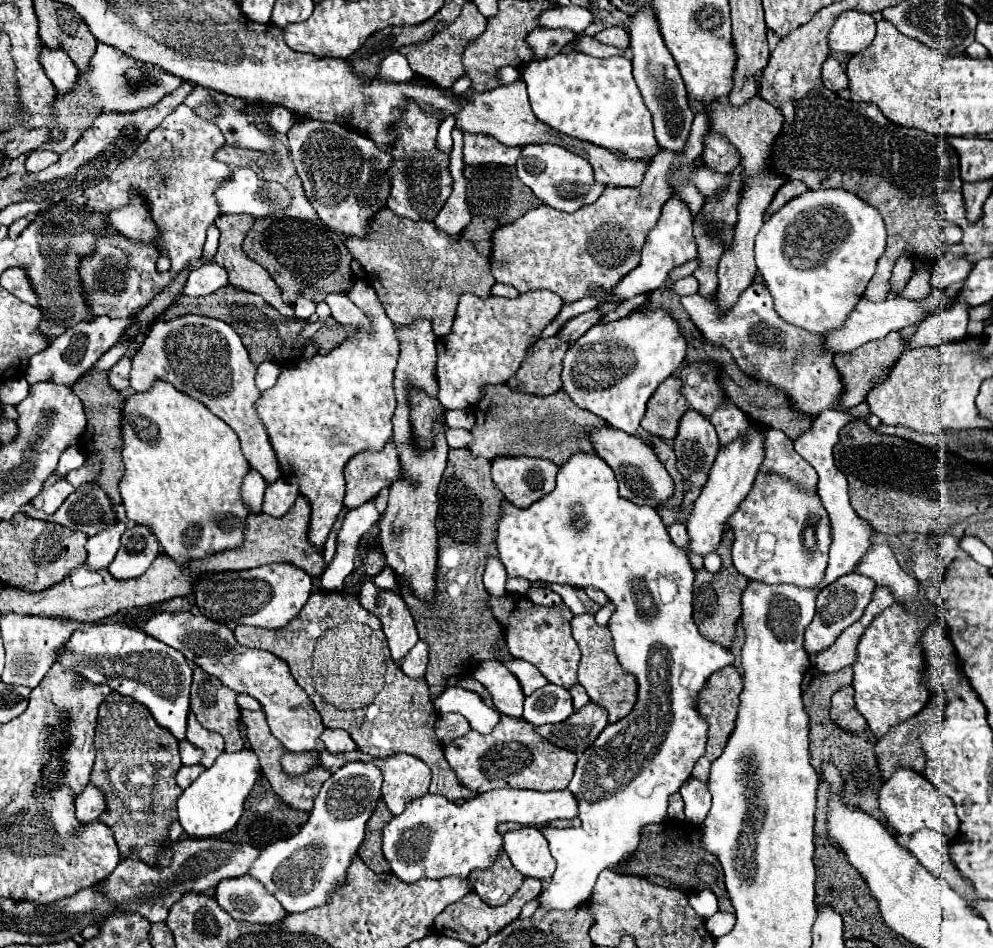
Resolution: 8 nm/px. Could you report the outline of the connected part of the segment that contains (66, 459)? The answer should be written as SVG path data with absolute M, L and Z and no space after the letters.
M69 447L69 449L63 451L63 455L61 455L59 463L57 463L59 467L55 469L55 475L57 475L57 477L65 477L69 471L79 469L79 467L83 465L83 461L85 461L83 451L81 451L79 447Z

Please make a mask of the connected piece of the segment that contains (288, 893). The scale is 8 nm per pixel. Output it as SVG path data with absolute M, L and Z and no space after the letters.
M345 763L323 783L311 817L301 831L295 837L281 839L263 849L249 875L259 879L287 913L303 913L325 905L333 891L345 885L345 871L363 843L365 823L375 811L381 783L383 775L375 763Z

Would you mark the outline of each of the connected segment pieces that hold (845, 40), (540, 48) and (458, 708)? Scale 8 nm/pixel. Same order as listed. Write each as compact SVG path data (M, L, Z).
M843 11L829 31L829 47L833 51L853 55L869 47L875 37L875 19L869 13Z
M535 29L529 33L529 45L535 53L535 59L547 59L561 51L563 45L575 39L575 31L569 29Z
M461 687L445 689L443 695L435 699L435 709L439 713L461 713L471 723L471 729L479 733L489 733L501 719L501 715L487 707L483 699L477 697L477 693Z

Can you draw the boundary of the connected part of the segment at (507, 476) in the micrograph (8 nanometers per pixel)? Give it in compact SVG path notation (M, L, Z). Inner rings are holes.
M501 457L491 461L491 479L495 487L515 507L529 507L555 489L559 467L549 459Z

